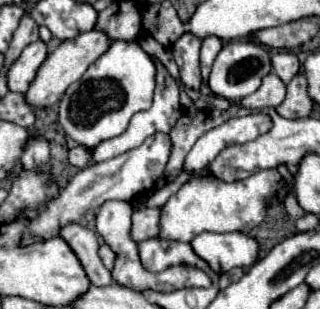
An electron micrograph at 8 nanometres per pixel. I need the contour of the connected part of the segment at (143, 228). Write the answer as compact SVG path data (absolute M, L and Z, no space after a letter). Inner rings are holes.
M153 207L153 209L139 209L133 213L133 229L131 229L131 237L135 241L141 239L149 239L149 237L159 237L159 217L161 217L161 209Z

